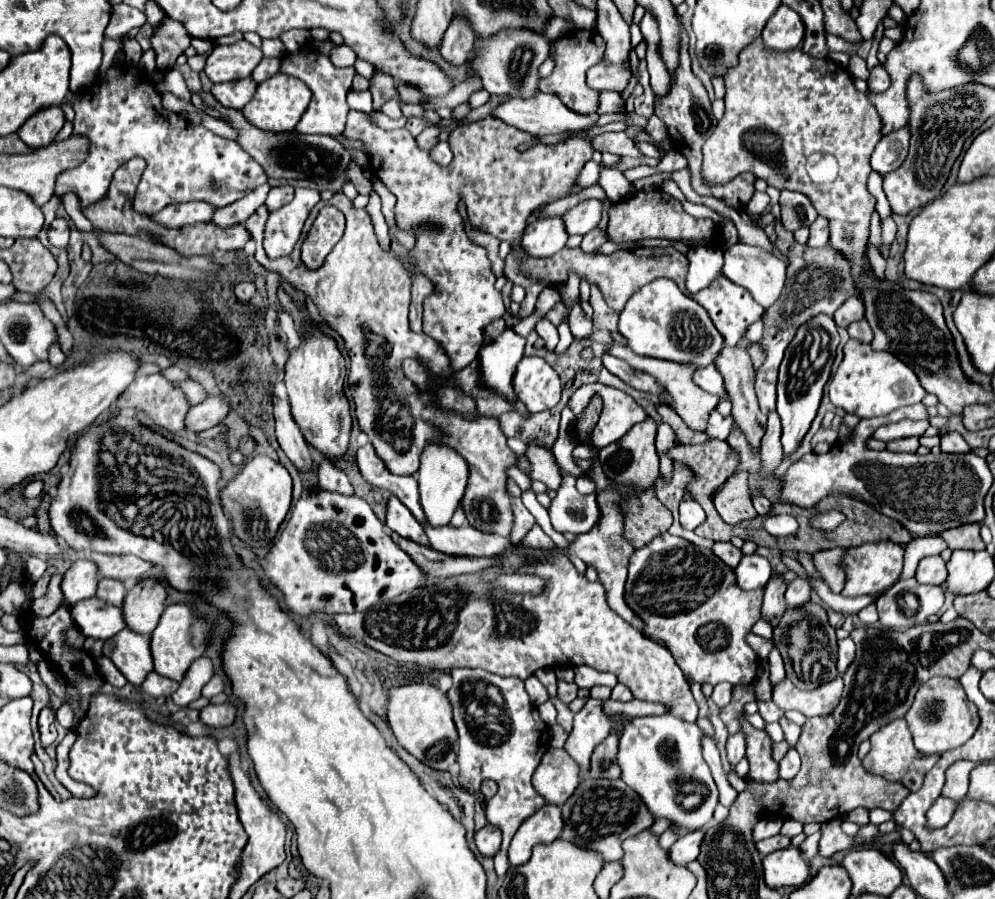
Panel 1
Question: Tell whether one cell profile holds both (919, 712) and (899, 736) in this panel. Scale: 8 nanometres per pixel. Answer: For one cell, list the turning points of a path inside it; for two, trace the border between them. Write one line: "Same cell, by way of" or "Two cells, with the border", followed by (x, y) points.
Two cells, with the border (903, 718), (911, 732), (916, 750), (921, 752), (921, 755), (939, 756)

